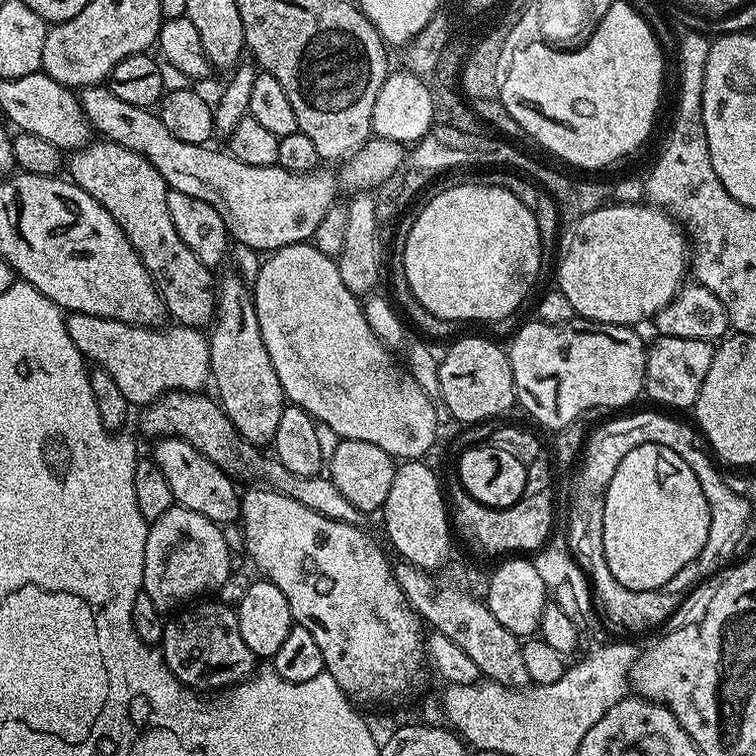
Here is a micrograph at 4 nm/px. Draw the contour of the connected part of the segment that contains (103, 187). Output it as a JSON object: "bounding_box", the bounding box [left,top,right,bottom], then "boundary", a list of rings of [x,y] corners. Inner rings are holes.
{"bounding_box":[66,138,216,329],"boundary":[[[103,138],[95,142],[89,142],[83,148],[75,149],[67,157],[66,172],[72,183],[77,184],[90,198],[96,201],[108,211],[110,218],[118,222],[122,234],[134,246],[134,250],[140,255],[142,266],[150,274],[154,286],[160,295],[160,301],[164,303],[164,311],[177,324],[184,324],[188,328],[207,329],[216,315],[216,294],[214,291],[213,273],[202,262],[198,262],[198,254],[178,238],[178,230],[174,230],[174,221],[170,219],[170,206],[168,205],[169,186],[158,174],[146,157],[142,154],[134,154],[134,150],[126,150],[126,146],[113,144],[111,140]]]}

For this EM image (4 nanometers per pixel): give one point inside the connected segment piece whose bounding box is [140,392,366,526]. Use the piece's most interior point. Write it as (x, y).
(195, 418)

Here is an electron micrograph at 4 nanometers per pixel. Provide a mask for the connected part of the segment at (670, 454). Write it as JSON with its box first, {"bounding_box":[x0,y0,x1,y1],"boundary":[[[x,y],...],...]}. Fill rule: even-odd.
{"bounding_box":[602,444,710,592],"boundary":[[[648,444],[630,450],[607,478],[602,516],[603,567],[631,592],[653,592],[655,588],[666,586],[678,570],[698,558],[702,546],[706,546],[706,534],[710,534],[710,506],[698,478],[694,478],[694,470],[690,470],[673,448]]]}

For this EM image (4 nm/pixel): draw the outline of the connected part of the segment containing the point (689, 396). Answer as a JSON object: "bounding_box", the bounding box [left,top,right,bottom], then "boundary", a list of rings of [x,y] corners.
{"bounding_box":[644,335,713,408],"boundary":[[[657,335],[656,341],[647,345],[646,370],[644,371],[644,392],[652,400],[665,404],[668,408],[688,408],[695,405],[698,390],[706,382],[710,370],[713,345],[698,338],[670,338]]]}

